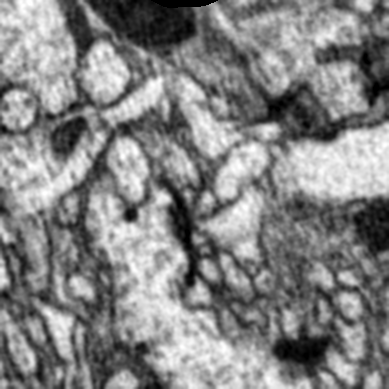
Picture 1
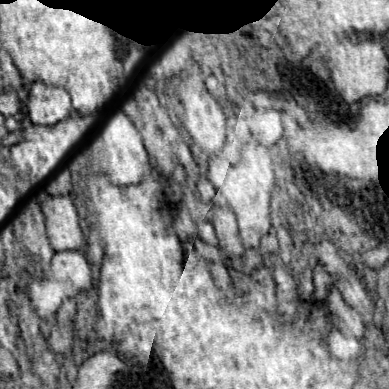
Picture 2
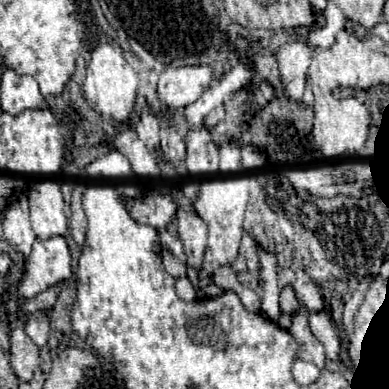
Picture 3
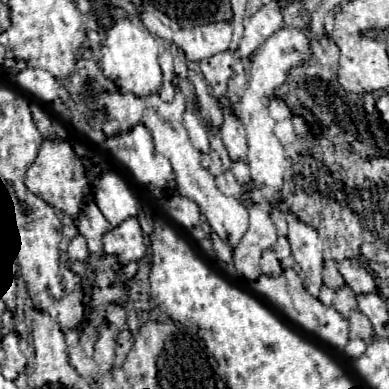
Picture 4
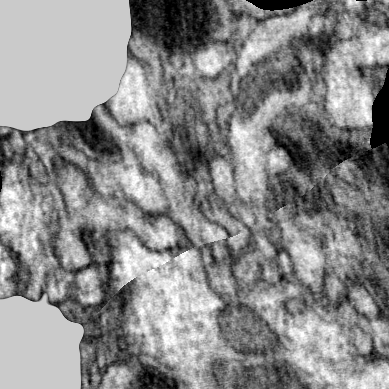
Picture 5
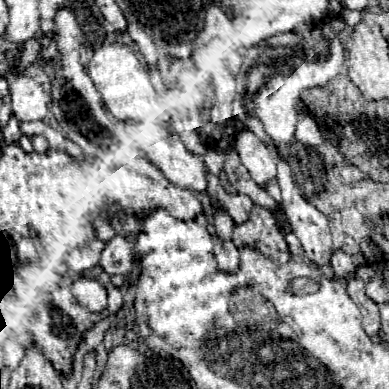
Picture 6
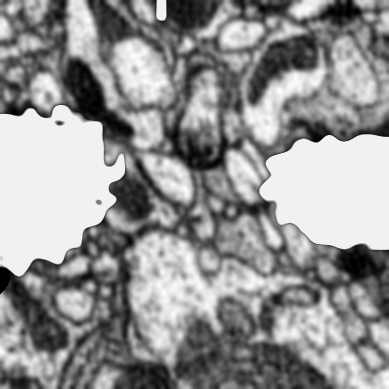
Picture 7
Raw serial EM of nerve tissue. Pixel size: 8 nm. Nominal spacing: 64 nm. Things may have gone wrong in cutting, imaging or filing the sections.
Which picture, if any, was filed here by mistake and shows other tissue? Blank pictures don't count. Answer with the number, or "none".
none

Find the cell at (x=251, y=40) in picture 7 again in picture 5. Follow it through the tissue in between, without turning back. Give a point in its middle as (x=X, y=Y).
(x=209, y=61)

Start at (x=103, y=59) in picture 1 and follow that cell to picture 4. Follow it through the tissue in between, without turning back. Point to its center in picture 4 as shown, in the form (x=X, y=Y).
(x=130, y=56)

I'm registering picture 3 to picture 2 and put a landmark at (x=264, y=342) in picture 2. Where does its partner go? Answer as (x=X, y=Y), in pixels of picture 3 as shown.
(x=226, y=366)

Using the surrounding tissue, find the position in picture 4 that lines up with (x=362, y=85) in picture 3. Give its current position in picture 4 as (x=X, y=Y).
(x=381, y=25)

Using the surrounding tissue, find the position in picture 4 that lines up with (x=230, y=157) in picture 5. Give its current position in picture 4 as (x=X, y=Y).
(x=244, y=128)

